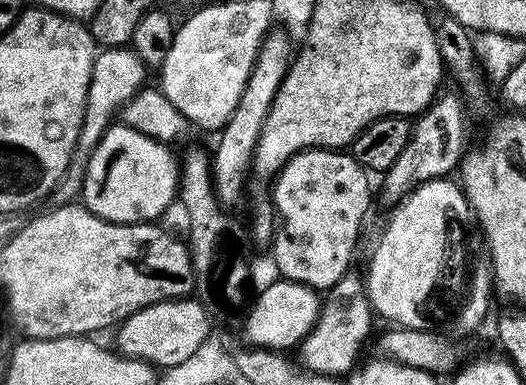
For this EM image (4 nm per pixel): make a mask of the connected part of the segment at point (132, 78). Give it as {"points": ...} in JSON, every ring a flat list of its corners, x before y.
{"points":[[131,46,110,47,97,54,94,69,90,73,90,89,86,97,82,129,79,130,76,149,72,154,72,160,66,169,64,179,52,190,50,196,52,207,64,207,67,203,77,202,81,198,86,169,92,154,98,149,98,143,102,141,108,127,113,126,115,119,112,118,115,115,117,118,123,112,126,101,130,101,130,97,134,97,145,87,147,79,144,78,148,74,150,74,149,68,135,54]]}

